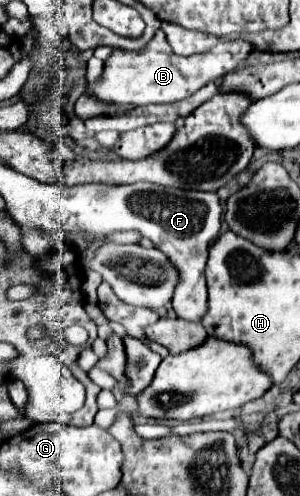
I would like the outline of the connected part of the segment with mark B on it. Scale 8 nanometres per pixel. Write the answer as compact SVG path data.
M162 29L156 31L156 35L148 41L148 45L142 51L120 51L116 49L106 61L102 75L86 85L86 93L94 95L102 103L112 105L150 105L150 103L174 103L180 99L190 97L200 87L204 87L208 81L216 81L218 77L224 77L228 71L234 71L252 51L250 43L242 39L234 39L228 43L218 43L214 49L196 53L192 57L180 57L172 51L172 47L166 41L166 35Z

